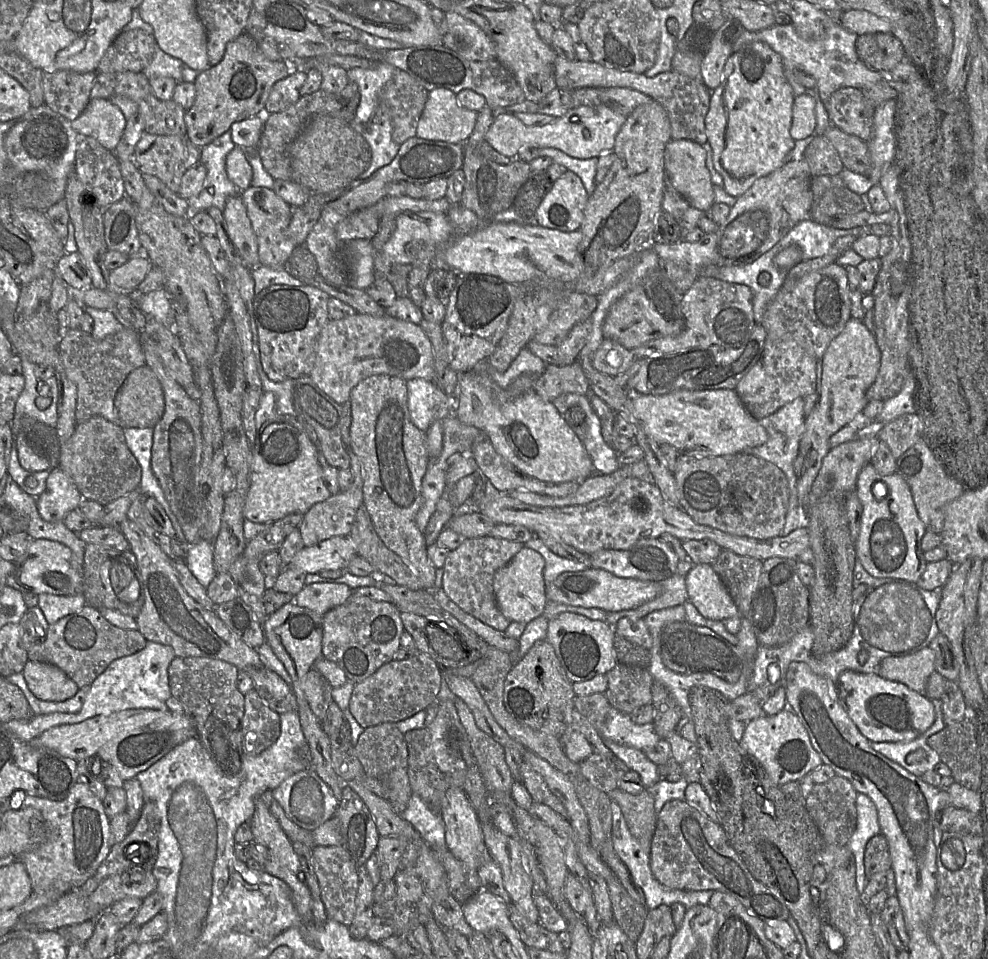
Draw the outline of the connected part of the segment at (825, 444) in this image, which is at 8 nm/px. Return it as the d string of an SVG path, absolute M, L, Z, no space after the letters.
M852 317L843 331L829 344L821 359L822 376L818 402L810 415L806 417L805 431L794 461L799 500L799 527L808 526L808 517L805 512L807 495L821 468L823 458L830 450L830 437L850 422L868 403L865 394L877 377L880 356L874 334L869 331L863 320Z

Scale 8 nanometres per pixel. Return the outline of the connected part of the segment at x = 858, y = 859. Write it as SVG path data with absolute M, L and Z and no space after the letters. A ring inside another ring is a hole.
M857 793L856 810L857 825L846 845L855 858L856 886L862 894L868 880L864 863L866 844L873 836L881 833L881 830L877 808L866 794Z

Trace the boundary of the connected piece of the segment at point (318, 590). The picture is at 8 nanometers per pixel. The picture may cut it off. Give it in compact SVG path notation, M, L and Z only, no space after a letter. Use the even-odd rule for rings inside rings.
M312 583L305 585L296 594L293 603L319 615L324 615L345 603L352 594L353 590L345 584Z

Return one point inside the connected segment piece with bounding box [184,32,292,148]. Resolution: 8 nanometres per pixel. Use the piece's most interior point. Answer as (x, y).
(236, 88)

